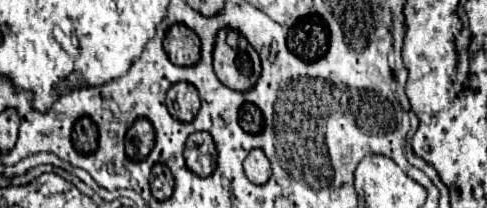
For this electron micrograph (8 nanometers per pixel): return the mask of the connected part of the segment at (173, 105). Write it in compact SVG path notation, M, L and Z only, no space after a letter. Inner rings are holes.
M177 82L167 92L167 108L179 120L193 120L199 112L197 88L189 82Z

